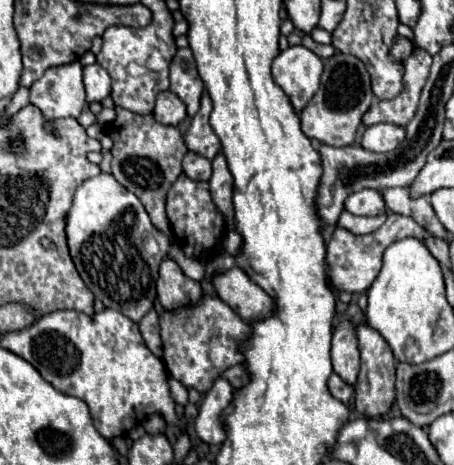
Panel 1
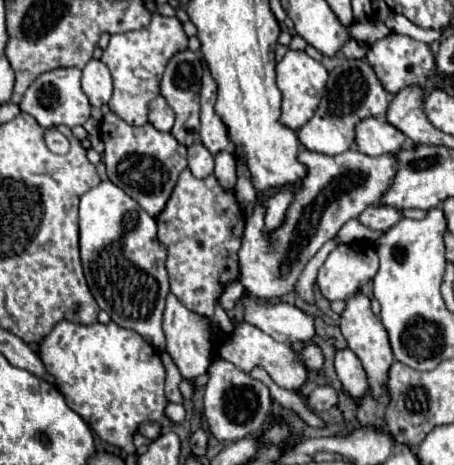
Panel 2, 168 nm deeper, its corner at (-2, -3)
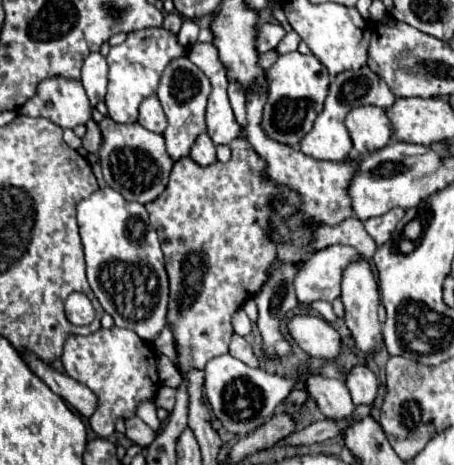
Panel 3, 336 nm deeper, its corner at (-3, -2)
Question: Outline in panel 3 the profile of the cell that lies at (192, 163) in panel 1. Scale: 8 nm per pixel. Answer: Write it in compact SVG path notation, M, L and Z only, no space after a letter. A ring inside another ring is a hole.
M203 132L203 134L197 138L197 142L193 144L189 156L191 156L199 166L209 166L209 164L217 162L217 158L215 158L215 144L213 144L213 140L209 138L207 132Z

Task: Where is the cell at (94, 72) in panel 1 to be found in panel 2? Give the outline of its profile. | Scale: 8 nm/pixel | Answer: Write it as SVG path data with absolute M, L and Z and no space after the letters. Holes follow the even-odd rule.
M92 59L82 69L82 89L88 95L90 103L102 107L112 97L112 75L102 61Z

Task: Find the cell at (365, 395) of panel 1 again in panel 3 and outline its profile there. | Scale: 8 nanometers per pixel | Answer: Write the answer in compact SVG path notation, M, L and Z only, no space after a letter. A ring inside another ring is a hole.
M359 258L351 262L343 270L343 280L341 280L341 292L343 292L343 304L345 304L345 324L349 326L355 344L359 350L367 354L375 354L377 346L383 342L381 340L381 324L377 320L377 308L379 308L379 290L377 290L377 278L373 274L371 264L365 258Z

